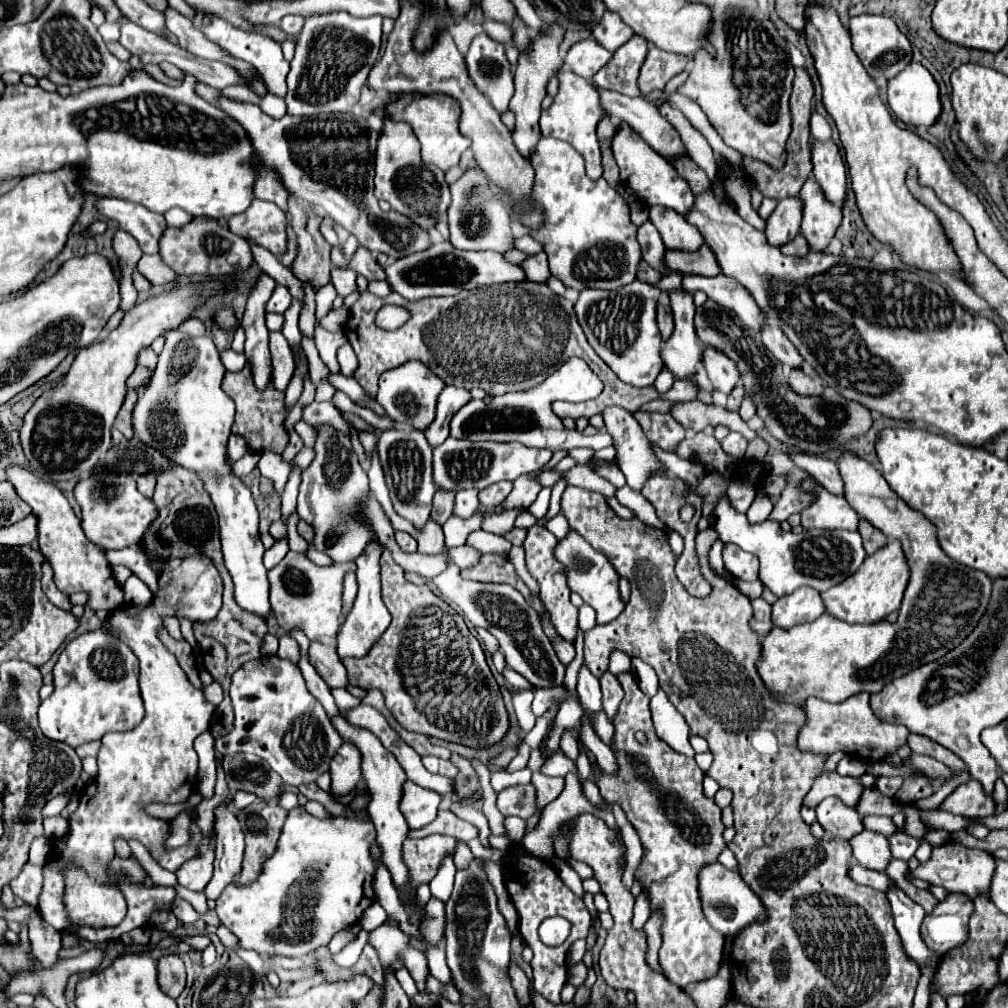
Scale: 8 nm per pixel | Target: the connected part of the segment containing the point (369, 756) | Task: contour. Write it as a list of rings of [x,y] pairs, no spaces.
[[[342,715],[332,717],[332,723],[338,729],[338,733],[342,735],[342,739],[352,743],[362,755],[362,779],[372,795],[372,801],[368,805],[368,813],[372,815],[372,821],[374,821],[374,827],[378,833],[376,839],[382,847],[382,859],[392,873],[392,881],[396,887],[402,887],[402,883],[406,883],[406,865],[402,863],[402,841],[406,839],[408,827],[406,827],[406,821],[398,809],[398,803],[400,803],[400,795],[402,795],[402,783],[406,781],[406,773],[400,767],[400,763],[396,761],[396,757],[382,747],[380,739],[374,733],[348,723]]]

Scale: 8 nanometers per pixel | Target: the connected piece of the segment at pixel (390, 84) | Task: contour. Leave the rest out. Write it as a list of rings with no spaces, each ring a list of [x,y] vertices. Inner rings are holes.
[[[402,3],[402,13],[395,20],[393,30],[388,36],[384,57],[370,69],[366,85],[374,91],[380,89],[386,89],[390,93],[418,91],[422,95],[444,93],[456,99],[462,109],[458,127],[460,133],[472,141],[470,149],[474,153],[478,167],[506,195],[508,205],[514,211],[512,217],[528,231],[538,231],[538,227],[544,225],[544,215],[542,215],[544,211],[540,205],[534,203],[530,195],[534,191],[534,169],[530,161],[524,155],[520,155],[520,151],[514,147],[512,133],[500,121],[500,115],[494,111],[490,101],[474,87],[464,57],[458,53],[450,33],[442,35],[442,39],[438,39],[438,47],[434,47],[434,51],[426,51],[426,55],[416,55],[416,51],[410,49],[410,35],[414,33],[414,27],[418,27],[418,19],[422,19],[422,11],[410,3]]]

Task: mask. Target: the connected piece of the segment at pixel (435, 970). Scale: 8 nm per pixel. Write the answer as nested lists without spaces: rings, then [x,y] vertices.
[[[438,947],[438,949],[430,949],[426,953],[428,957],[428,967],[430,967],[430,973],[434,977],[440,979],[440,983],[450,983],[452,977],[450,977],[450,969],[446,965],[446,955],[444,955],[444,947]]]

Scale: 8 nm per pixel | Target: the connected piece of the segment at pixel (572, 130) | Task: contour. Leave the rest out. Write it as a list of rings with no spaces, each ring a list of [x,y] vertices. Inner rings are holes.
[[[560,69],[560,73],[556,77],[560,79],[560,91],[554,97],[552,107],[542,111],[542,117],[540,117],[542,135],[550,135],[556,139],[568,141],[584,157],[586,175],[590,179],[598,179],[598,177],[602,177],[602,163],[600,163],[600,145],[598,145],[598,137],[596,137],[596,123],[604,115],[604,111],[600,109],[600,103],[598,103],[598,93],[590,81],[574,75],[572,71]]]

